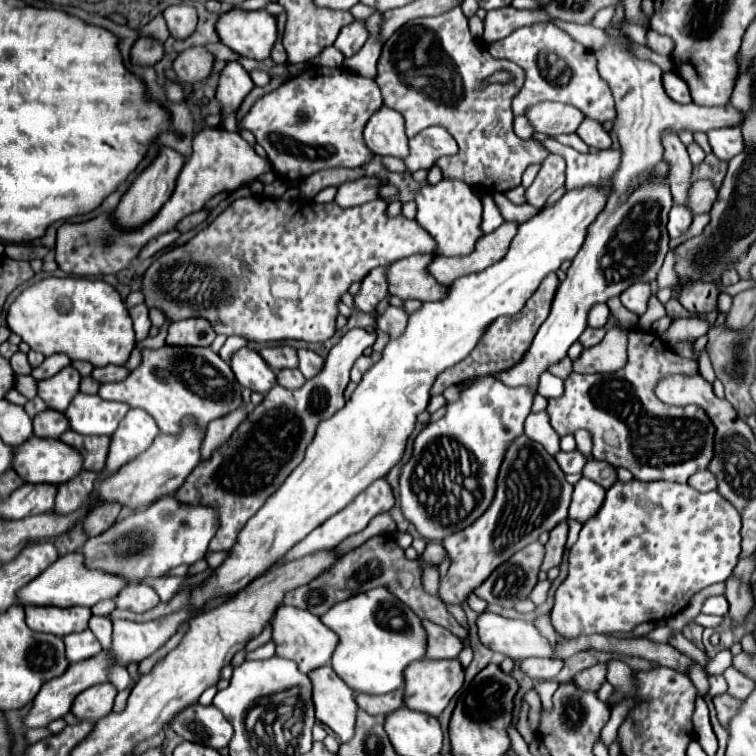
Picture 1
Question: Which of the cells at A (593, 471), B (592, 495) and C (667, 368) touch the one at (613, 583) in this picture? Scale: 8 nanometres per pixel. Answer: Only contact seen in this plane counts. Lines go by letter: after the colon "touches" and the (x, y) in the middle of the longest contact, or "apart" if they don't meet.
A: touches (612, 484)
B: touches (598, 510)
C: touches (659, 479)

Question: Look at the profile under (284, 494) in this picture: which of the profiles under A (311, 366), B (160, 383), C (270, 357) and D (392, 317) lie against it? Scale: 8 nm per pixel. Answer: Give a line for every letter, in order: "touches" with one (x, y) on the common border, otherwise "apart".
A: apart
B: apart
C: apart
D: touches (402, 330)

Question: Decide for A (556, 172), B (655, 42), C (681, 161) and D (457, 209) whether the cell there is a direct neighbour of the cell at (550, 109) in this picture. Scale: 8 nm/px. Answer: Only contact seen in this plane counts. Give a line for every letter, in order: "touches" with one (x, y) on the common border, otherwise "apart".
A: apart
B: apart
C: apart
D: apart

